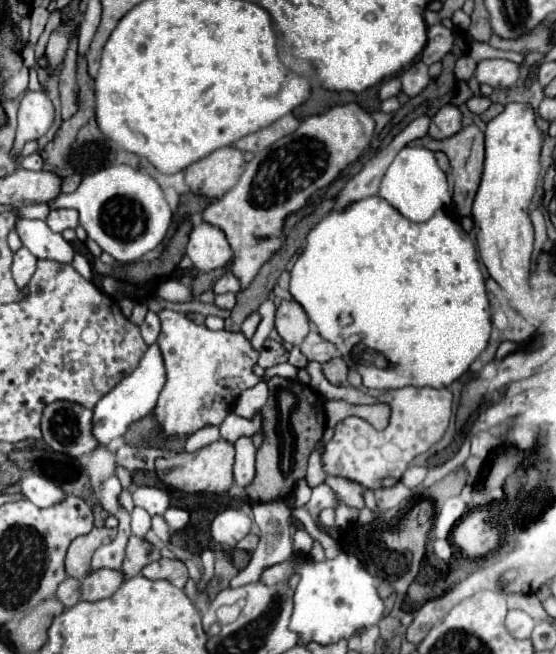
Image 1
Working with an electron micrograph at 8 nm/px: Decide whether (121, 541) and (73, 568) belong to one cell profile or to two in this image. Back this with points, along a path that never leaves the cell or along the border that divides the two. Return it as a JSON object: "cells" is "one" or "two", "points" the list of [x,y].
{"cells":"two","points":[[92,569],[91,562],[95,550],[97,550],[97,548],[100,548],[101,546],[104,546],[105,544],[110,544],[116,538]]}

